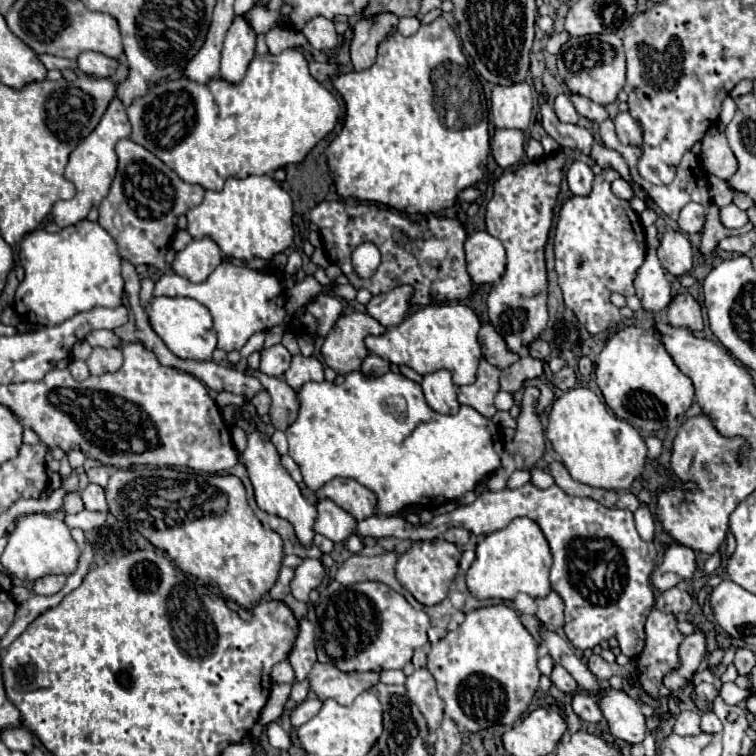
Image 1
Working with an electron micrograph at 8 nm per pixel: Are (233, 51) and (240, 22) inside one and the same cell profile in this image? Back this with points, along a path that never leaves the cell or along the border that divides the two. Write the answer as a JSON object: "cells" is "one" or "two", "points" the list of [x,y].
{"cells":"one","points":[[231,50]]}

